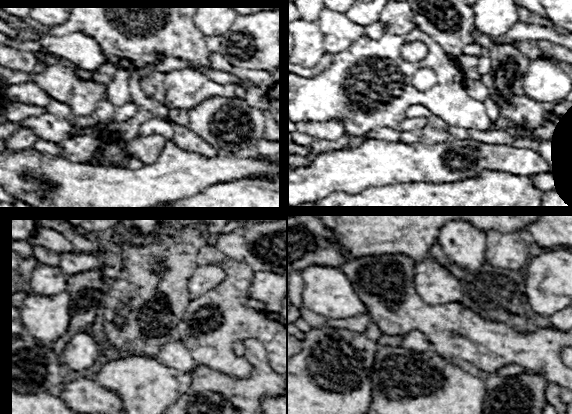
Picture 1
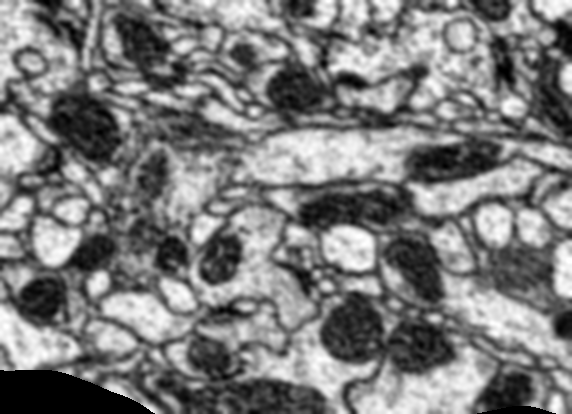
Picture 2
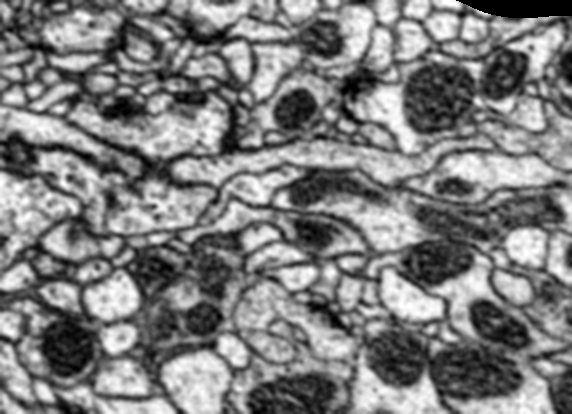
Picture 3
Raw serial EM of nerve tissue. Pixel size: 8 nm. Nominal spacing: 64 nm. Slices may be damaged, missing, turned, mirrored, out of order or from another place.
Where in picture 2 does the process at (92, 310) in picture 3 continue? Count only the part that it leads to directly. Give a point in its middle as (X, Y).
(53, 245)

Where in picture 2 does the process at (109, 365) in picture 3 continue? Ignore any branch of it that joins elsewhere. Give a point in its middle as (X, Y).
(113, 341)

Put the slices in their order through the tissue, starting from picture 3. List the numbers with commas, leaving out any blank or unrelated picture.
3, 1, 2

